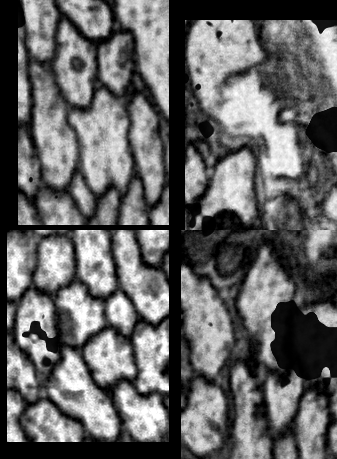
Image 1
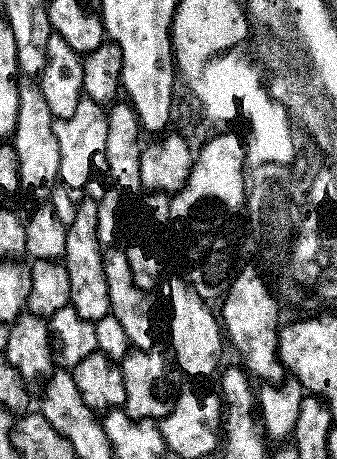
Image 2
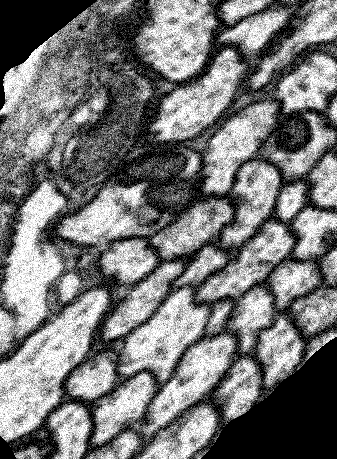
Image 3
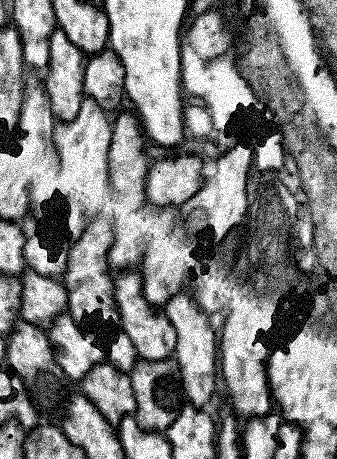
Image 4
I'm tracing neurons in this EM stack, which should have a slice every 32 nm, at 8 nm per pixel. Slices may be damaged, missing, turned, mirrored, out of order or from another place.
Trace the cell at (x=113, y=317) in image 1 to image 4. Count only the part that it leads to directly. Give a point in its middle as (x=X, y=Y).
(x=121, y=354)

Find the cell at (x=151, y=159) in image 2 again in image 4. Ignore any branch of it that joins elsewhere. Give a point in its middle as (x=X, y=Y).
(x=177, y=179)

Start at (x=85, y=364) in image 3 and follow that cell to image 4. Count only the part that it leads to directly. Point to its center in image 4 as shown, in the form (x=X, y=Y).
(x=104, y=77)

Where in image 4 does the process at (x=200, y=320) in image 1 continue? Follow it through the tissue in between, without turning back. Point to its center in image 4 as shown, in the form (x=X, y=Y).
(x=195, y=350)

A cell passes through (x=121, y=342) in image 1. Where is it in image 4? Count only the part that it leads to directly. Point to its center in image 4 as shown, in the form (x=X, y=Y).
(x=110, y=391)

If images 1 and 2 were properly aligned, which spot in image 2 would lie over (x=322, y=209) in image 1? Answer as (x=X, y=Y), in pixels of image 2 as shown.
(x=309, y=197)

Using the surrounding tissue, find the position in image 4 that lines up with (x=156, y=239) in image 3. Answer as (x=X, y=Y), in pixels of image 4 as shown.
(x=170, y=210)

